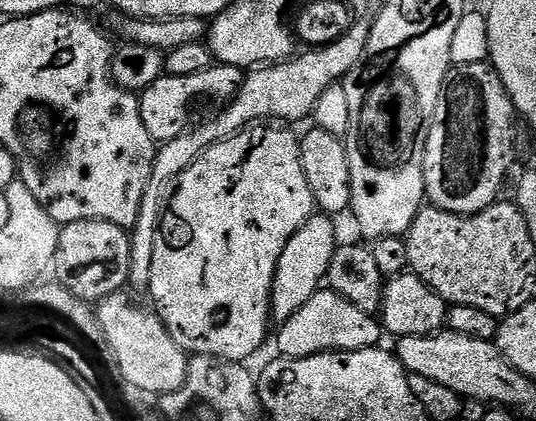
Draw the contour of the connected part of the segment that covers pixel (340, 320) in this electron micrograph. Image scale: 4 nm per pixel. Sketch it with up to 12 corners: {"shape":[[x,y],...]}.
{"shape":[[321,288],[279,323],[279,357],[379,347],[382,326]]}

